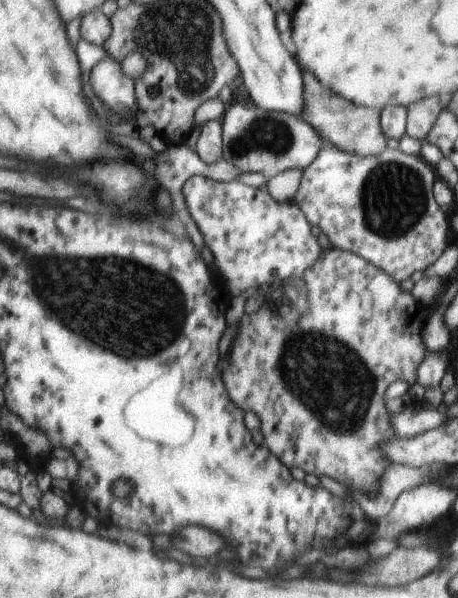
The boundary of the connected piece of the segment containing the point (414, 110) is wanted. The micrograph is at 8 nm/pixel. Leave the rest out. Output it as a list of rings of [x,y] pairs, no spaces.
[[[439,97],[421,99],[407,107],[406,133],[412,139],[426,140],[426,135],[434,127],[442,111]]]

